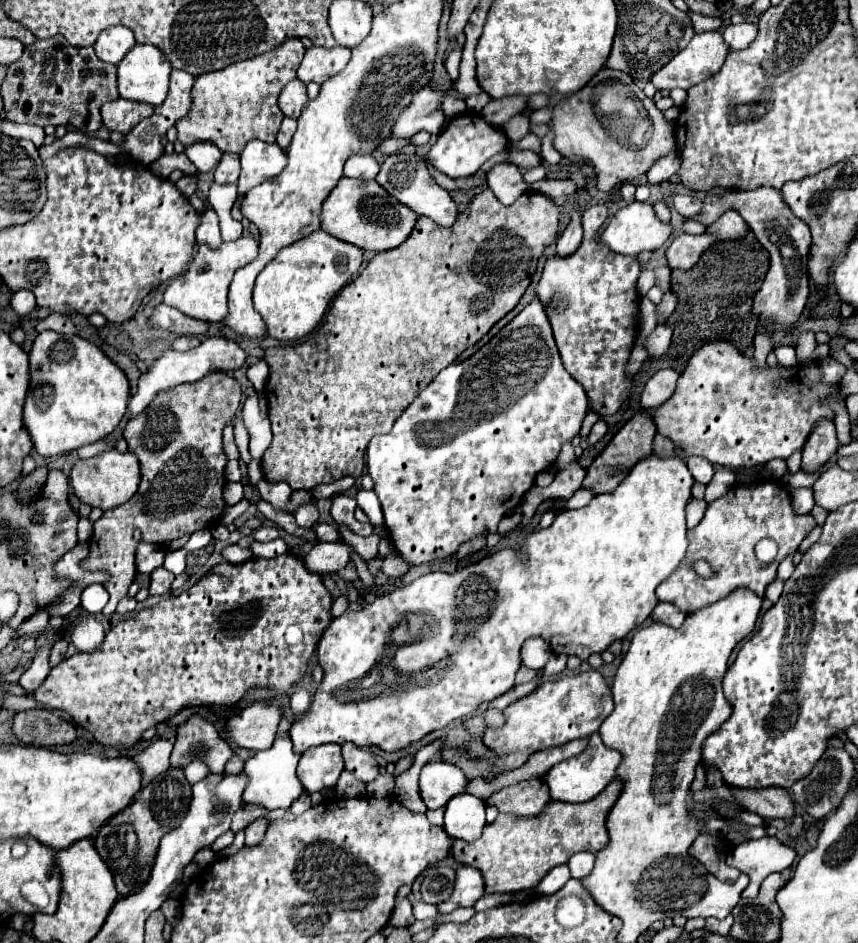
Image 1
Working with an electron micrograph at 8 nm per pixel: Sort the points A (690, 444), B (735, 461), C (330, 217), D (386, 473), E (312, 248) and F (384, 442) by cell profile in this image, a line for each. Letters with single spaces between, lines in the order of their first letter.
A B
C
D F
E

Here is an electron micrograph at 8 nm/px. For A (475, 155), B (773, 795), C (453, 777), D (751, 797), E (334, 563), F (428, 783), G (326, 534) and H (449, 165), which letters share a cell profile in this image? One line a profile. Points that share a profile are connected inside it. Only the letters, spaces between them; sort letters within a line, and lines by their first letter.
A H
B D
C F
E
G

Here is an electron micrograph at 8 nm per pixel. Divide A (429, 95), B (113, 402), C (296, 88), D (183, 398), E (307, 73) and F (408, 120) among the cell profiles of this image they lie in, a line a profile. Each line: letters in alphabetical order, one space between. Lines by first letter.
A F
B
C
D
E

